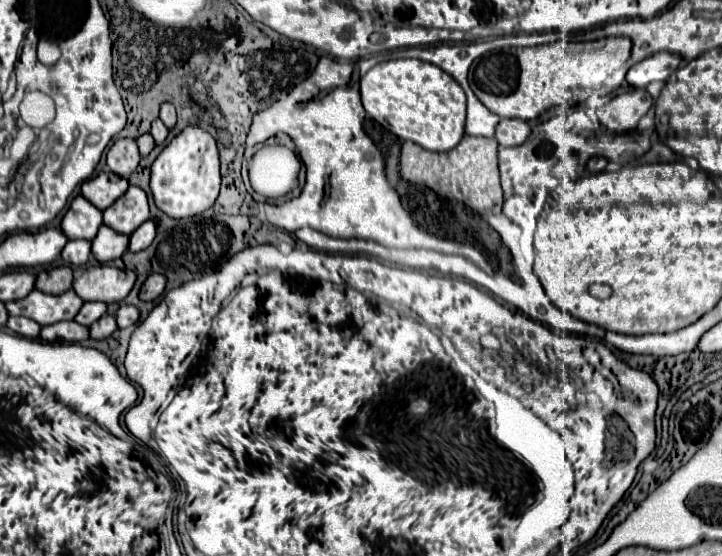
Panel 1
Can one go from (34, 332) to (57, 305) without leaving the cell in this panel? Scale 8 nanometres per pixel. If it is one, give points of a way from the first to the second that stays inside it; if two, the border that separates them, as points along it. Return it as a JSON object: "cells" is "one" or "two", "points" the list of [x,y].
{"cells":"two","points":[[9,317],[25,316],[26,318],[31,318],[32,320],[35,320],[36,322],[38,322],[38,324],[40,324],[40,326],[43,327]]}

